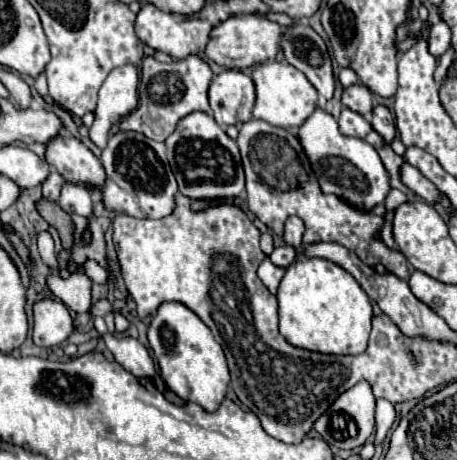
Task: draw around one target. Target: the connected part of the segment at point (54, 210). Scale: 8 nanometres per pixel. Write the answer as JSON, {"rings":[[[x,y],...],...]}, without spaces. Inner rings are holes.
{"rings":[[[46,199],[36,201],[36,209],[48,225],[58,229],[60,239],[62,239],[62,247],[70,249],[72,247],[72,231],[74,231],[70,215],[58,203],[52,203],[52,201],[46,201]]]}

